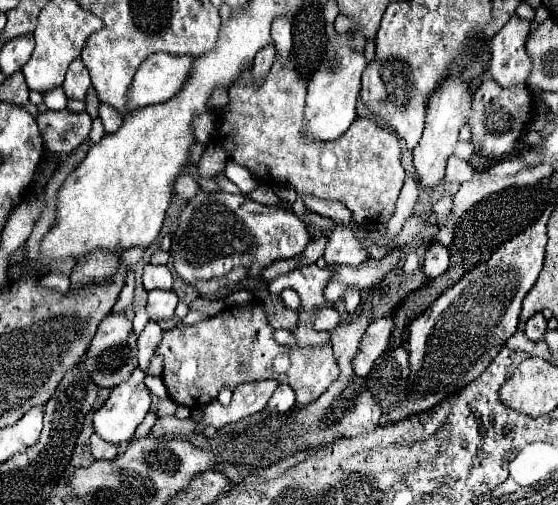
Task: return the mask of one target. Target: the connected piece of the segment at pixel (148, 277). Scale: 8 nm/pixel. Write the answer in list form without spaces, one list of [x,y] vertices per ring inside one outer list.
[[[145,265],[143,269],[143,285],[147,291],[153,289],[171,289],[173,287],[173,275],[167,265]]]

